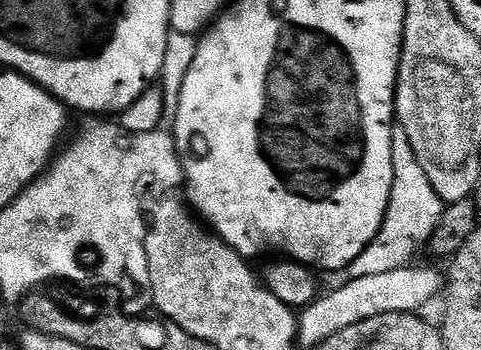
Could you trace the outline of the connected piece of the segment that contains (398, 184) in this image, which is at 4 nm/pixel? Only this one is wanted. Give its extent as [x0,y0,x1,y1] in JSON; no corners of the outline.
[348,129,444,279]

